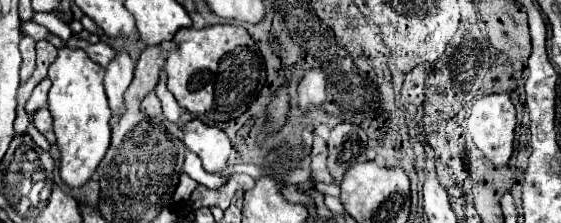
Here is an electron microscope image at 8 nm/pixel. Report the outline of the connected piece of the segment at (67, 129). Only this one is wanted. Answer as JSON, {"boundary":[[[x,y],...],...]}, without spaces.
{"boundary":[[[67,44],[59,48],[55,62],[49,66],[49,78],[53,82],[49,90],[49,112],[61,150],[61,180],[71,188],[83,186],[93,176],[109,148],[111,110],[107,106],[103,76],[105,70],[93,62],[85,50],[73,50]]]}

